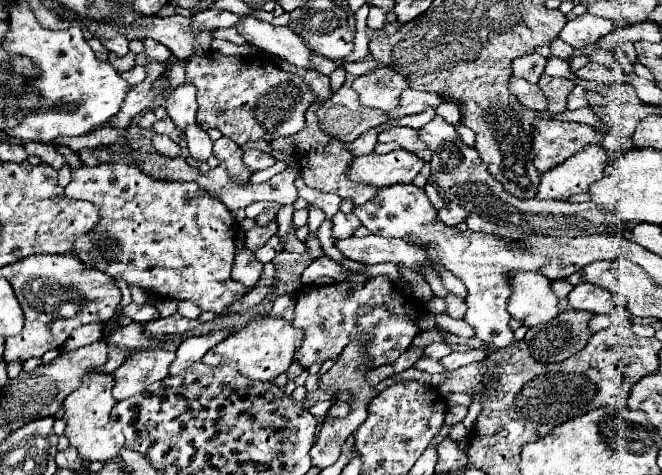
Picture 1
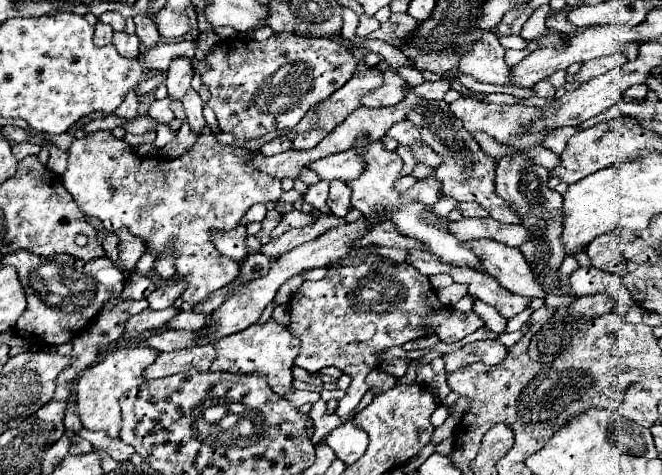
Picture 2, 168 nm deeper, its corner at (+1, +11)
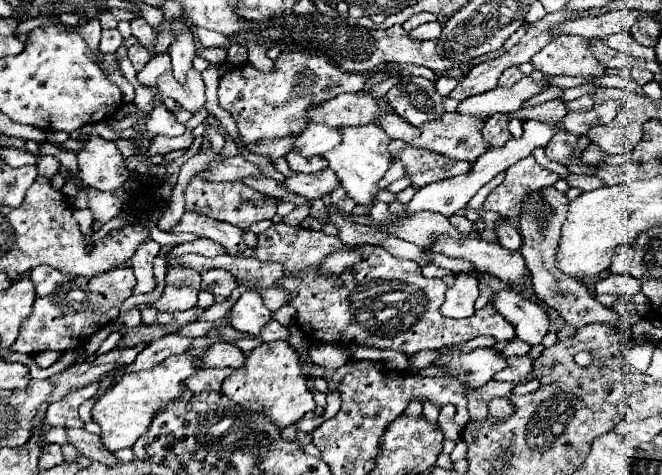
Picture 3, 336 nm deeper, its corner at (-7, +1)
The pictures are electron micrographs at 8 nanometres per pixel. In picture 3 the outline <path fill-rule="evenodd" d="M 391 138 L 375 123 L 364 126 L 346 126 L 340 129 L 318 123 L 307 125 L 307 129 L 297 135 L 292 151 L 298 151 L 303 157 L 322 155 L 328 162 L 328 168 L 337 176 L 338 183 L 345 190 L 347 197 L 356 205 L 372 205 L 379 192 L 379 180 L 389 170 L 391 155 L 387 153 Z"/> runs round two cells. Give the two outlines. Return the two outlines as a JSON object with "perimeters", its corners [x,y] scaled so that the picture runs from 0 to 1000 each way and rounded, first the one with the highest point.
{"perimeters":[[[[480,259],[464,263],[464,272],[449,284],[441,318],[450,318],[458,331],[486,326],[514,303],[517,282],[511,269]]],[[[566,259],[550,265],[523,265],[512,272],[517,282],[514,303],[505,316],[486,324],[495,341],[495,354],[509,371],[511,385],[521,400],[524,415],[532,417],[538,432],[562,432],[568,425],[566,415],[573,404],[573,379],[588,358],[591,326],[585,322],[585,307],[591,291],[585,280],[568,265]]]]}

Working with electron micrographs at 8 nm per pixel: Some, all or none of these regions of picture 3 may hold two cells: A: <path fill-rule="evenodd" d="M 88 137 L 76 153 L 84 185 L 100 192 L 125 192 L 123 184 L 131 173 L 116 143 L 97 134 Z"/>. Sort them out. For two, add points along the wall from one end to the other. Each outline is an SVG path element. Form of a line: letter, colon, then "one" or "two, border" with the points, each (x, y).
A: one

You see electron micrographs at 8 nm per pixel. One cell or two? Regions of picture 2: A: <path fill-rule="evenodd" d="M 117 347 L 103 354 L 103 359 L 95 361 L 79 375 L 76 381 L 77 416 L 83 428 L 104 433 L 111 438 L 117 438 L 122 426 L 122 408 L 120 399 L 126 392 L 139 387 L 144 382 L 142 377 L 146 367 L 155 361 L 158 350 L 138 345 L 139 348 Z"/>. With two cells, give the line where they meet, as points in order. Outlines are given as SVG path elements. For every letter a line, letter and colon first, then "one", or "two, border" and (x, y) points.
A: one

